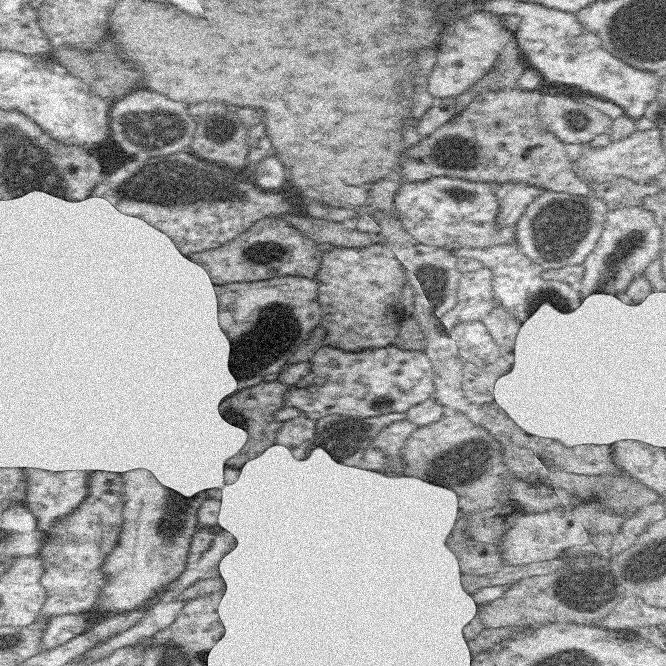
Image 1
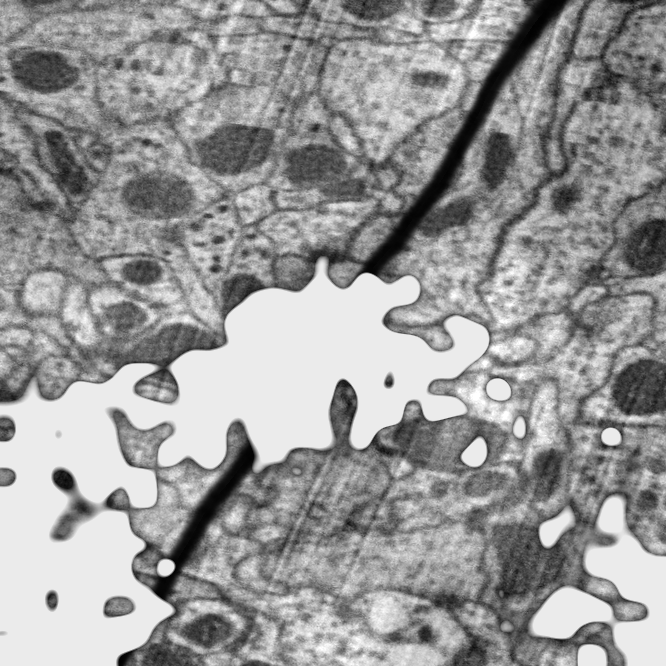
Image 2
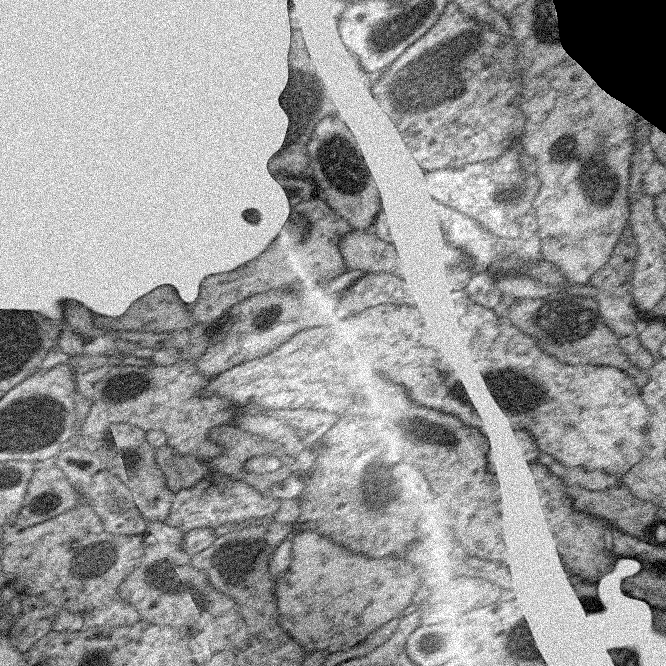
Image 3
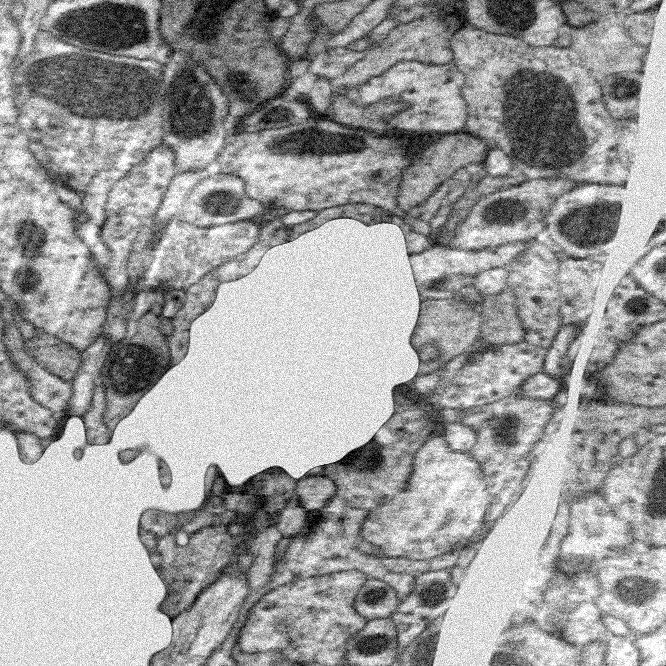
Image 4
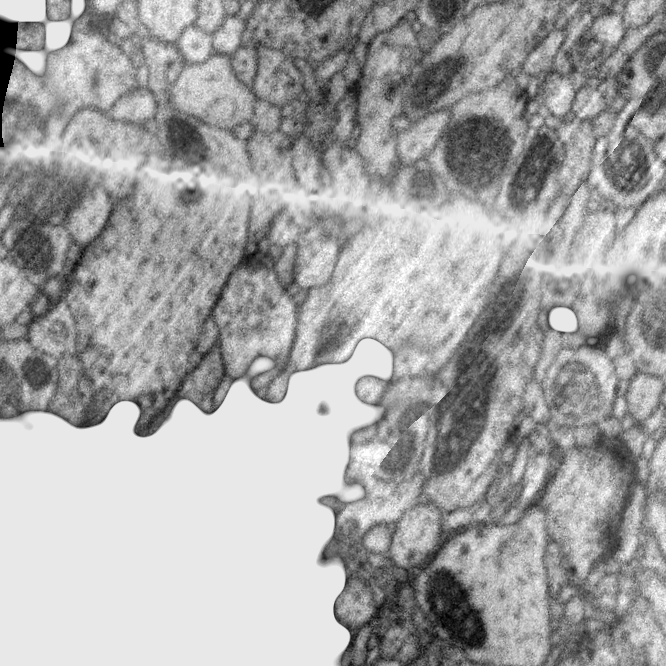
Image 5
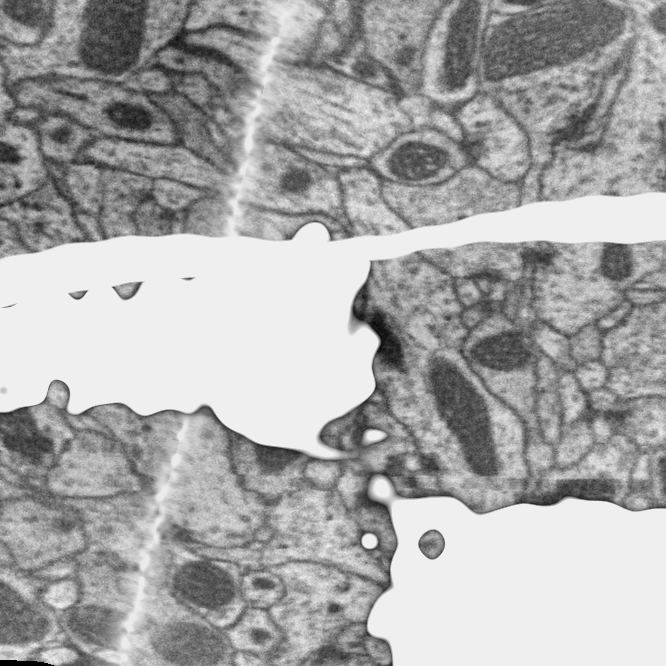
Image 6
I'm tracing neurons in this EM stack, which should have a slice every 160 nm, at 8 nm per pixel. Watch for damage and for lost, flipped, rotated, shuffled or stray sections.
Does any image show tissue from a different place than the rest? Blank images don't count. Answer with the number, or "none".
5

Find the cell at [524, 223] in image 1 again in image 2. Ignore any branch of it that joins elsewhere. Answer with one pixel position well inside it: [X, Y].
[118, 315]

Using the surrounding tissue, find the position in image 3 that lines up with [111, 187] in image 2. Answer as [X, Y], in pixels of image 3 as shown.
[55, 591]

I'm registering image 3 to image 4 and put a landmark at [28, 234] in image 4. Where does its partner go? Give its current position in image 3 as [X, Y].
[571, 159]

